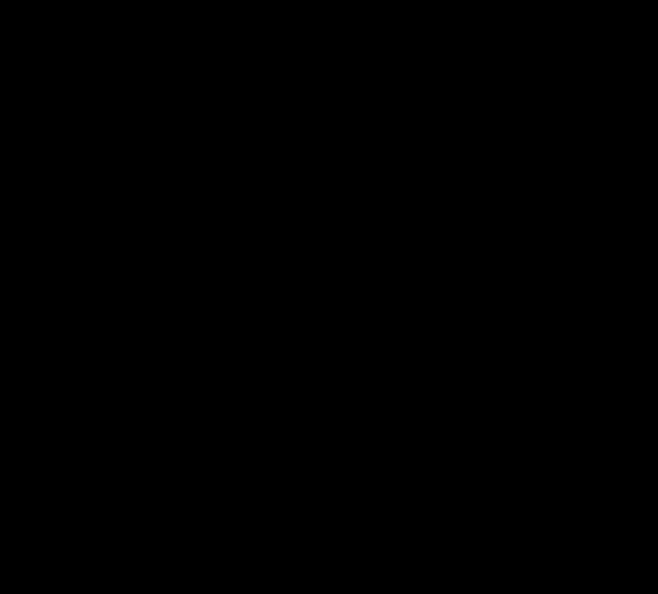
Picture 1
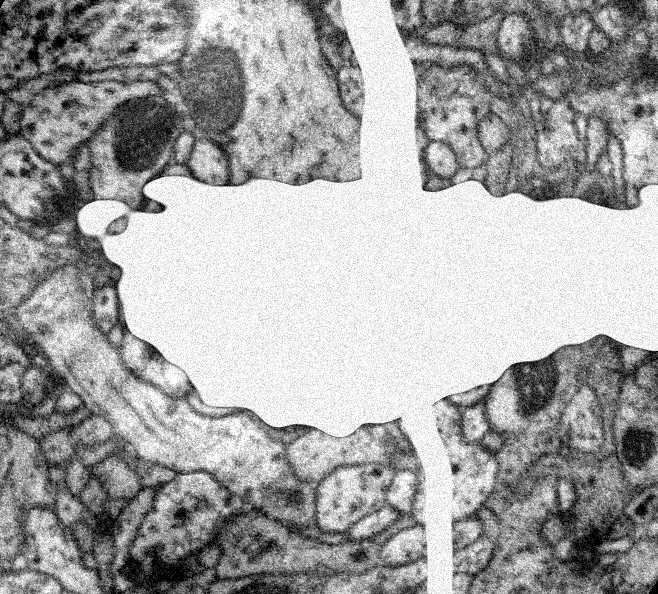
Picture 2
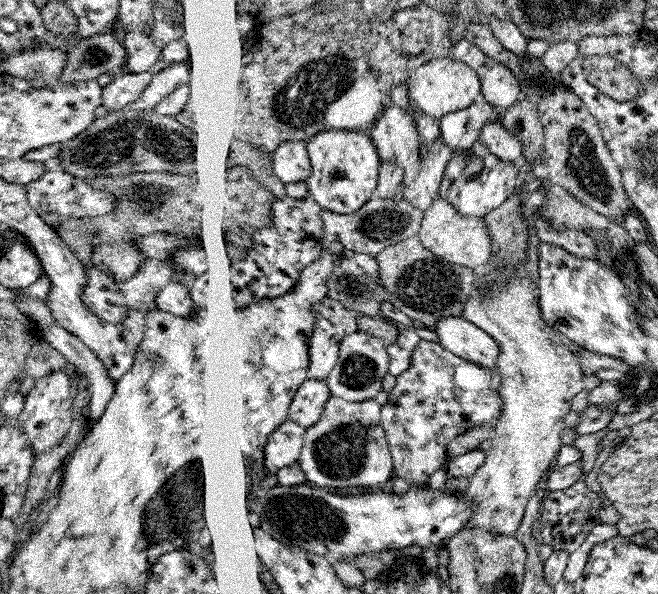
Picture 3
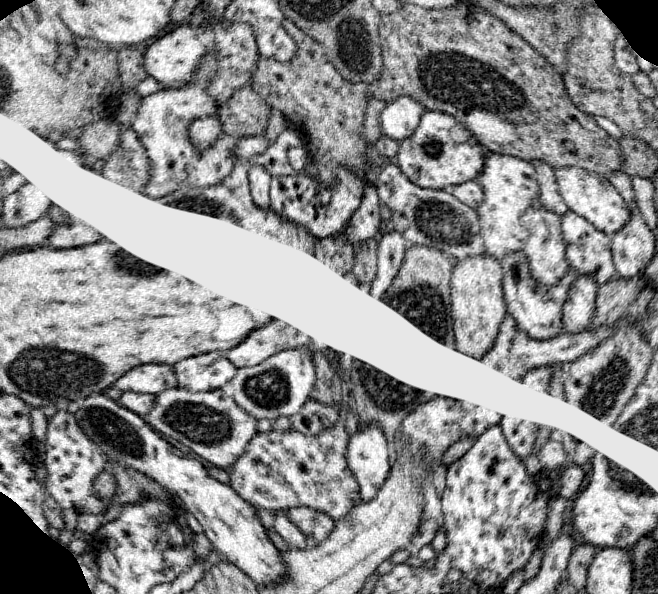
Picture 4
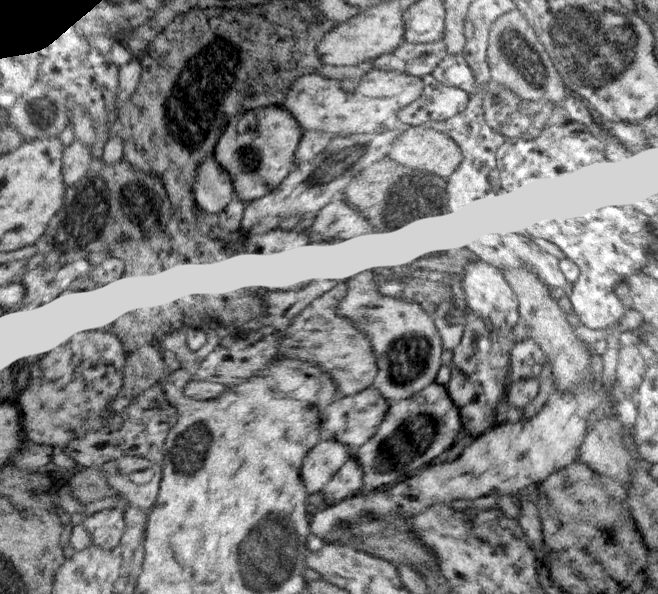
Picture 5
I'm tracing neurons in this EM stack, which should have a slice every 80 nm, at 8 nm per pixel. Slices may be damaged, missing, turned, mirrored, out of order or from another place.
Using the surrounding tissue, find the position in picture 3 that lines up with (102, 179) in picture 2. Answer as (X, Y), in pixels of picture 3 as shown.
(367, 549)

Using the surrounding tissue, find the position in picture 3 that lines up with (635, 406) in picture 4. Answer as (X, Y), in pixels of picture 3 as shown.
(615, 143)

